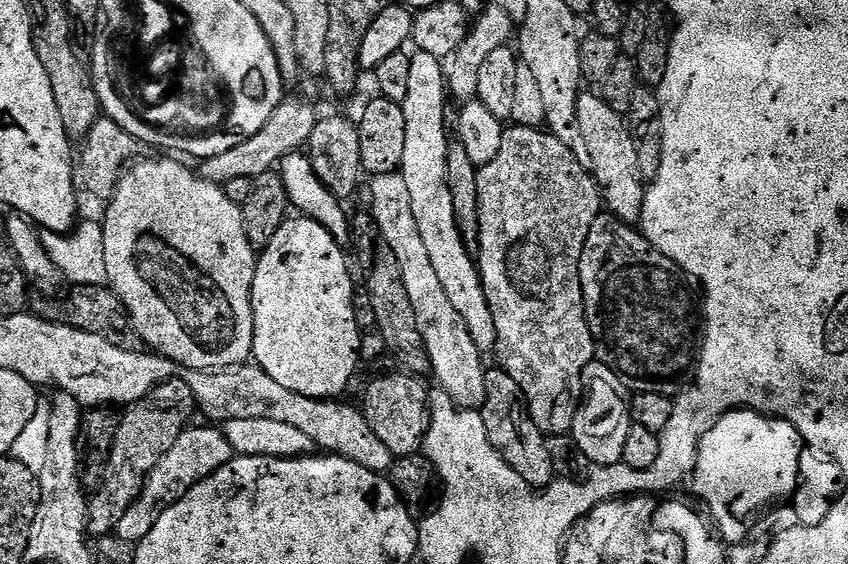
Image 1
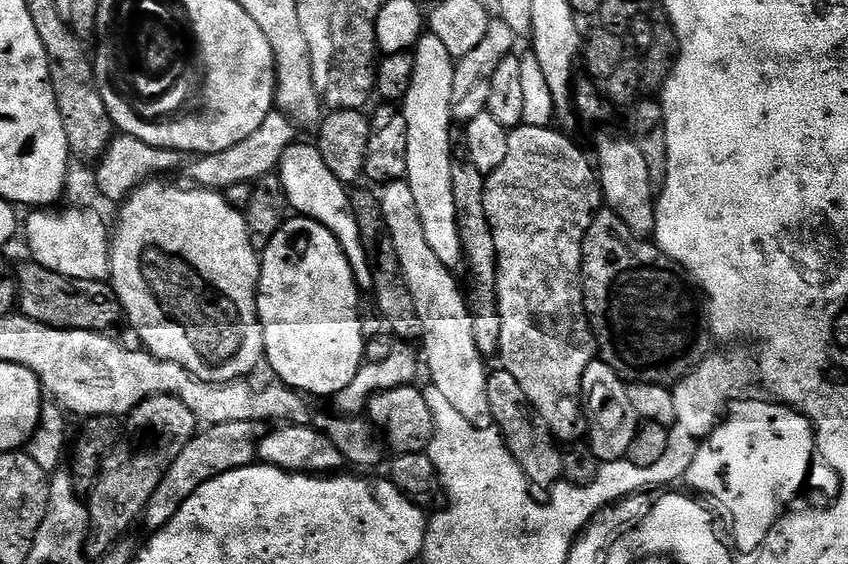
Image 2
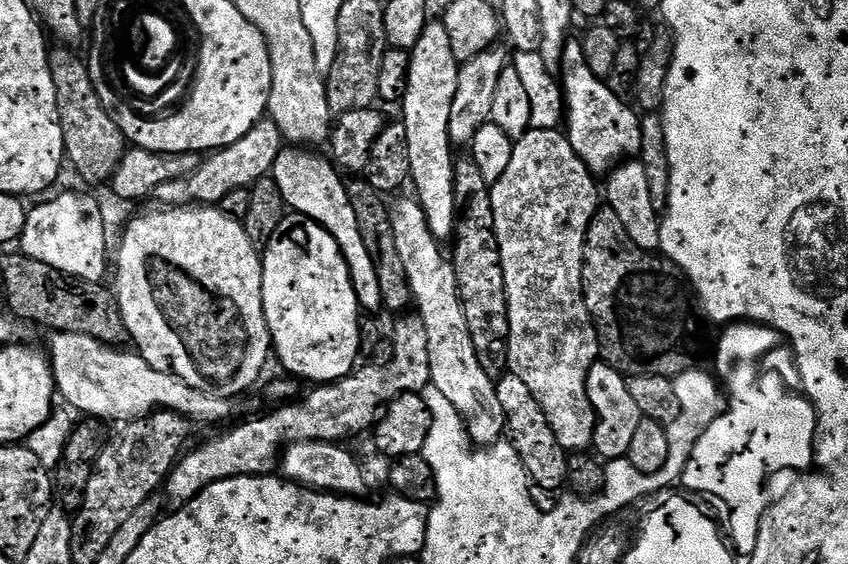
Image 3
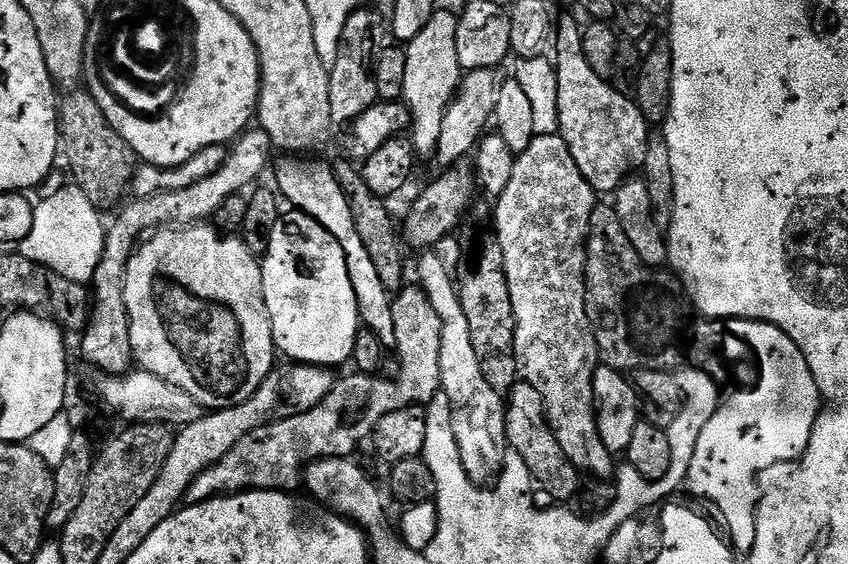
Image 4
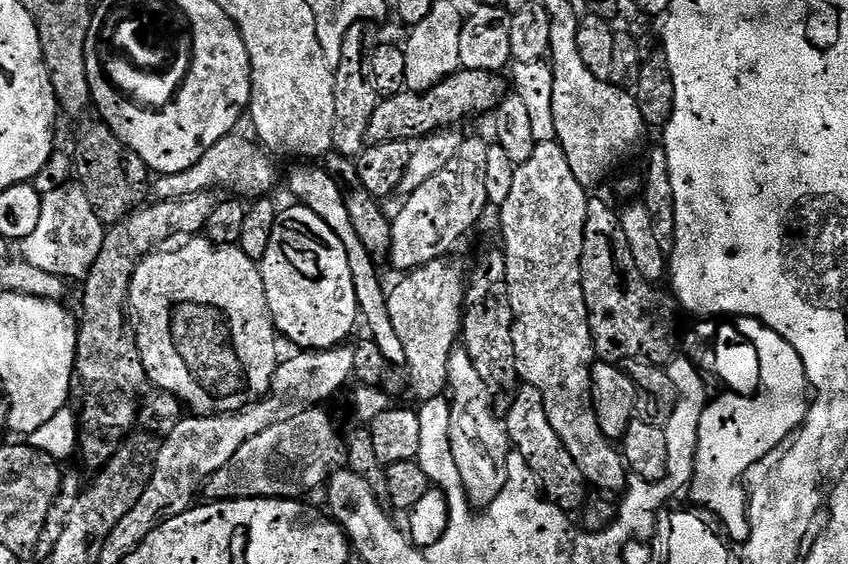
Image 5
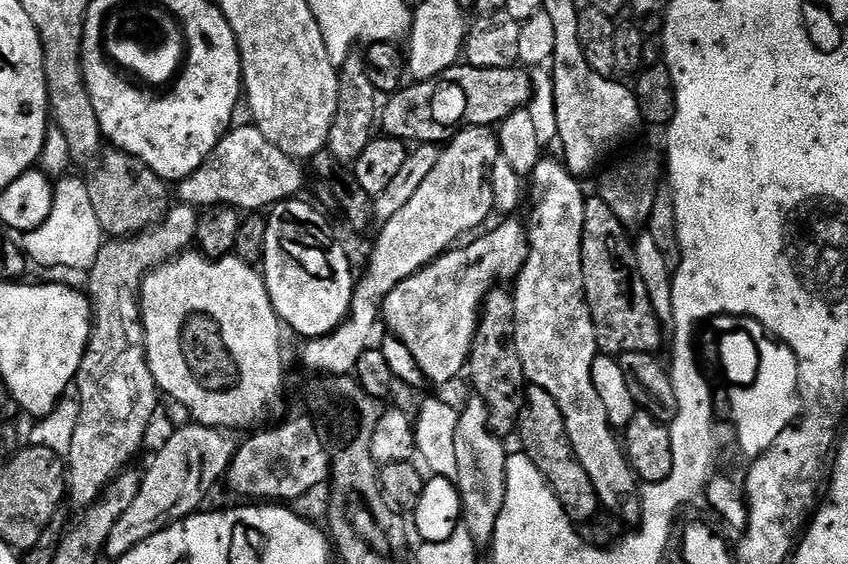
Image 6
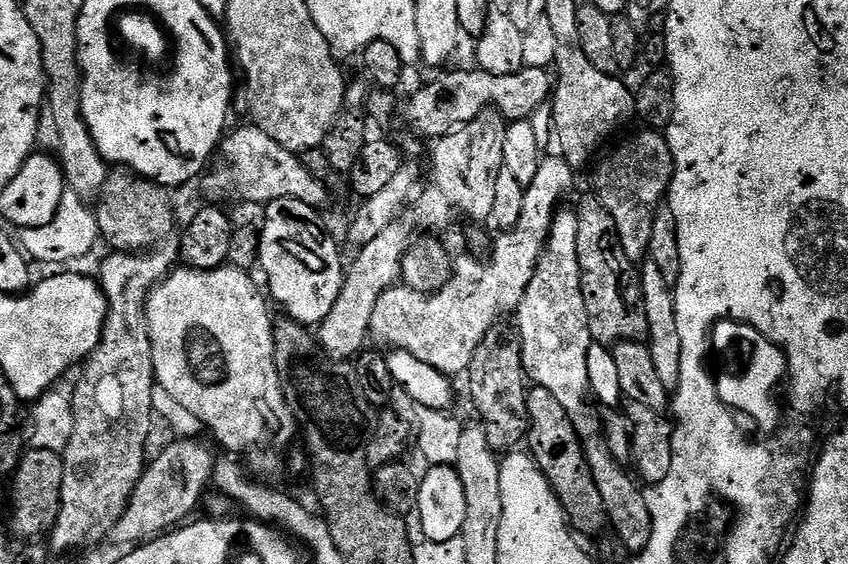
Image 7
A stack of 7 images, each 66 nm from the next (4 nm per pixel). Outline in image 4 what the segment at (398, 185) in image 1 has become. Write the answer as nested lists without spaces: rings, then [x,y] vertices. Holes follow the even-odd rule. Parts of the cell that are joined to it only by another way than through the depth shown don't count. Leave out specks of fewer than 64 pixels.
[[[436,256],[422,257],[420,280],[428,301],[440,319],[440,386],[452,411],[452,429],[458,442],[460,464],[473,482],[491,481],[499,477],[510,451],[504,421],[505,401],[501,393],[490,386],[486,374],[482,374],[482,366],[478,366],[478,354],[474,354],[474,342],[470,342],[470,326],[466,323],[466,314],[460,305],[460,294],[449,265],[447,268]]]

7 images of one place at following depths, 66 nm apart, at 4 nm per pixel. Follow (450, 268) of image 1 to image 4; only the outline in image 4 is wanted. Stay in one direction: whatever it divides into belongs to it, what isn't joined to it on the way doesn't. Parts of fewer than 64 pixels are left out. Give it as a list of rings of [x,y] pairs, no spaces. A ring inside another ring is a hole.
[[[439,11],[432,15],[430,22],[422,26],[422,34],[418,38],[407,41],[406,44],[406,86],[402,97],[412,113],[410,139],[413,149],[421,157],[431,157],[438,146],[438,138],[442,138],[442,118],[452,103],[456,89],[460,87],[462,69],[458,62],[458,16],[455,11]]]

